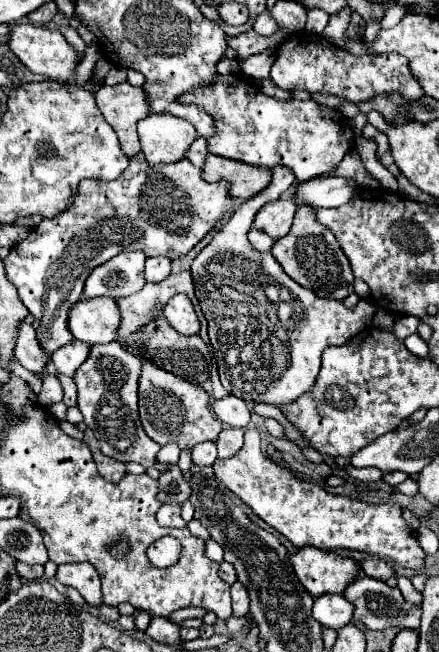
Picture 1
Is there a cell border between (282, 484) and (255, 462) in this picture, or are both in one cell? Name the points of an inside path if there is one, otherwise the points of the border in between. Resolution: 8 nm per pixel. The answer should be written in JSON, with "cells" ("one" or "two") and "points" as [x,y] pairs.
{"cells":"one","points":[[266,473]]}

